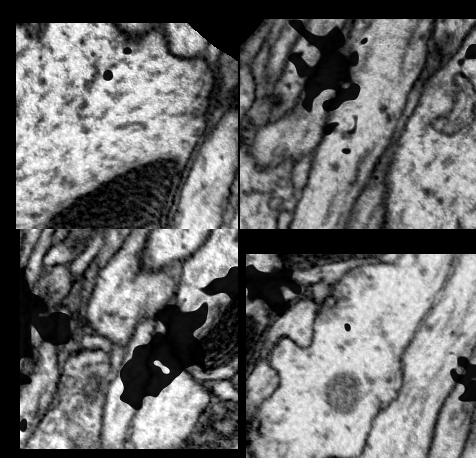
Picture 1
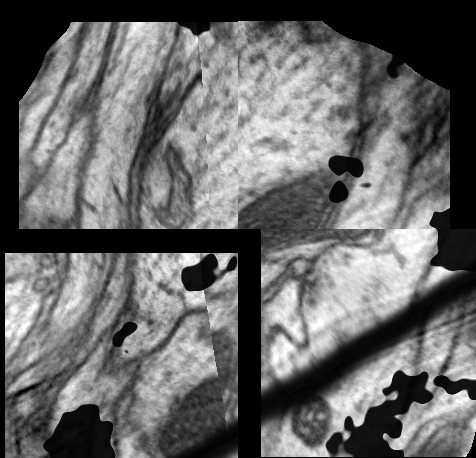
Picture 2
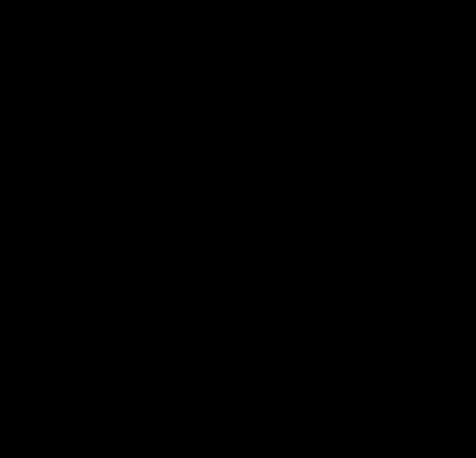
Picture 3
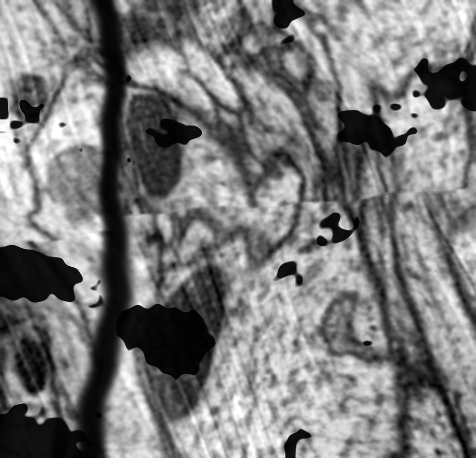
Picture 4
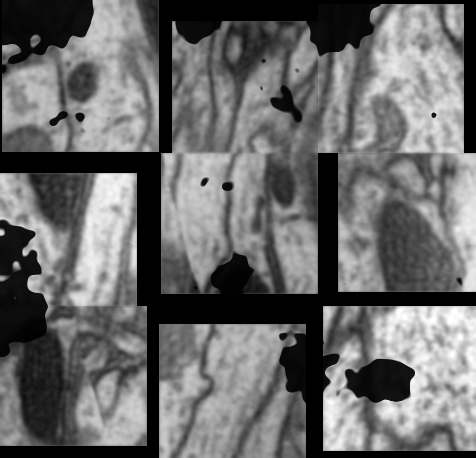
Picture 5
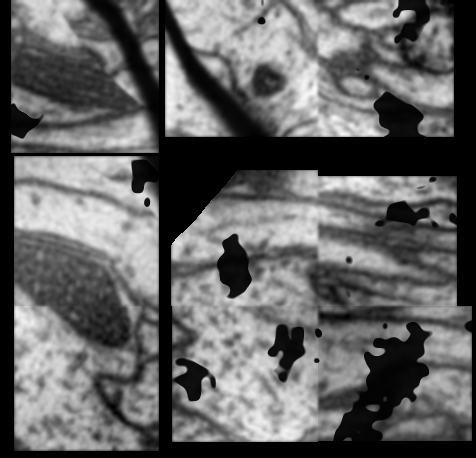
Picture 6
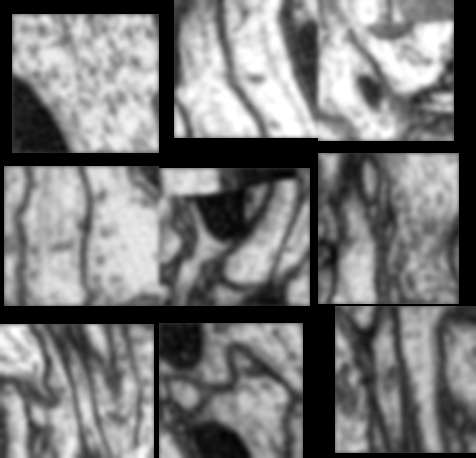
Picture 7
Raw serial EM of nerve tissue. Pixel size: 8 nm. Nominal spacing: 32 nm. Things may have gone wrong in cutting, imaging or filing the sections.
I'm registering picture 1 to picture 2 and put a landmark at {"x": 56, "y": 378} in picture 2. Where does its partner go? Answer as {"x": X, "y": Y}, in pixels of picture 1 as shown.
{"x": 93, "y": 258}

